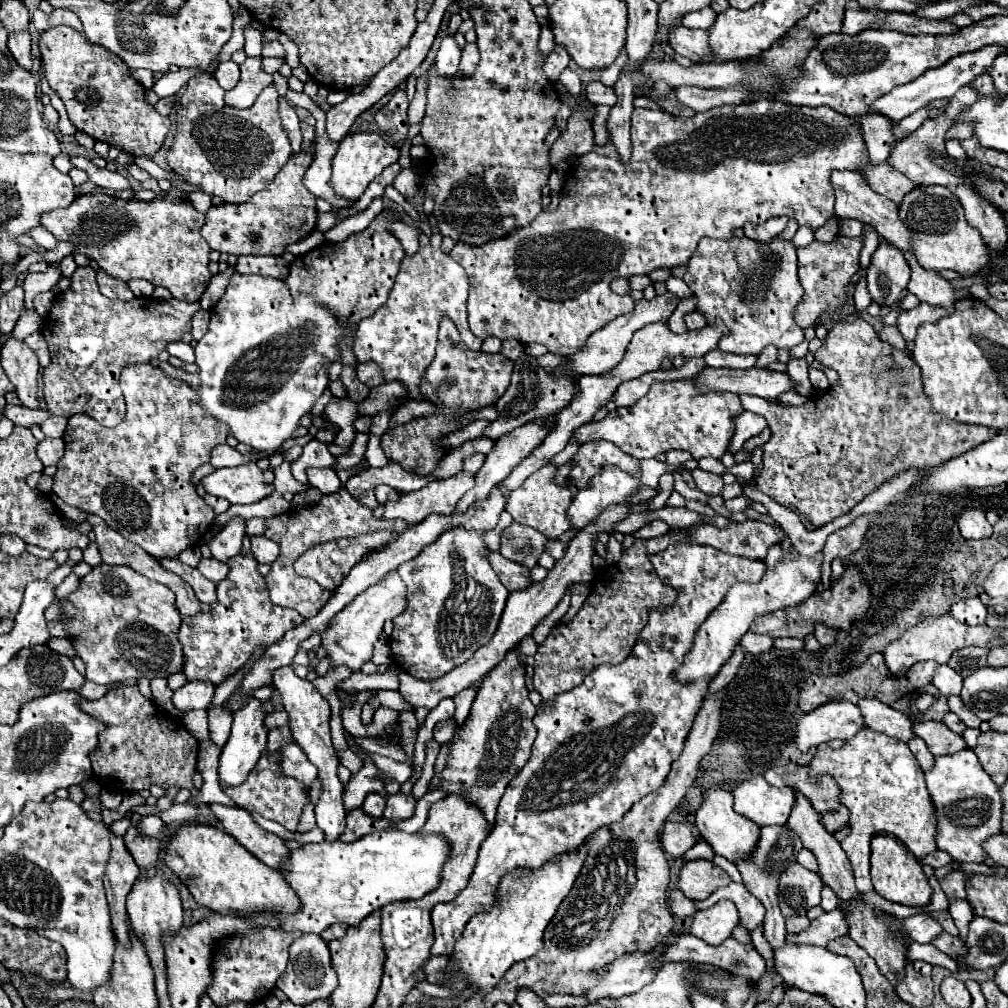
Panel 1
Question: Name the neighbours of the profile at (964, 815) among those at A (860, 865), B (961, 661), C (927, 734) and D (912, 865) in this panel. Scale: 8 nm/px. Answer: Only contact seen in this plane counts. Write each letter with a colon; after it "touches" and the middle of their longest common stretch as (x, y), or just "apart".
A: touches (933, 809)
B: apart
C: touches (951, 753)
D: apart

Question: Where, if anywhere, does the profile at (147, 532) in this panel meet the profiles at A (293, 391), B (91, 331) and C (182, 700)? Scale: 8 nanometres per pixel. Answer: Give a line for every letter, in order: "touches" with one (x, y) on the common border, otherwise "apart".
A: touches (209, 412)
B: touches (123, 398)
C: apart

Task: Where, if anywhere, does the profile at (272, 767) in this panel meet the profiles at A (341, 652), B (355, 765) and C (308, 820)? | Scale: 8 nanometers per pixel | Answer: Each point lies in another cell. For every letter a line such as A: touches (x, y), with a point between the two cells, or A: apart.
A: apart
B: apart
C: touches (300, 814)

